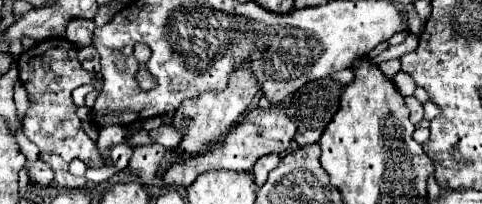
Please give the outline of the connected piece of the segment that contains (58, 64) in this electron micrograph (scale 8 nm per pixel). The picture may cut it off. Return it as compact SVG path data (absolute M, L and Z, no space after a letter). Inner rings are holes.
M59 40L39 42L25 50L17 60L19 80L27 88L33 102L33 108L29 108L23 118L23 134L33 144L37 144L39 160L53 168L53 188L83 188L83 184L87 184L87 178L77 178L69 172L71 160L79 158L89 168L99 168L103 164L103 158L99 154L97 142L91 140L83 130L83 124L77 116L77 106L71 100L71 92L81 84L95 82L95 76L91 72L85 72L77 58L57 58L57 44Z

